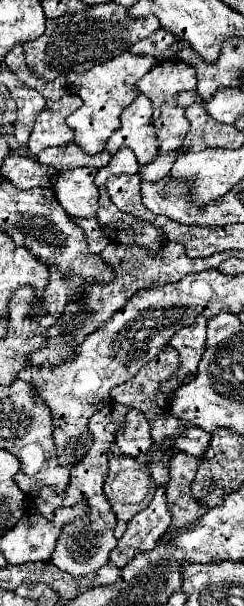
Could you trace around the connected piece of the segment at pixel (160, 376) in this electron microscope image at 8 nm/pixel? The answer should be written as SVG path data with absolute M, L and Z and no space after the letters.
M165 346L147 366L143 366L131 380L115 386L111 398L119 404L129 404L145 414L147 420L155 418L163 410L169 410L167 400L157 396L157 388L177 370L179 356L173 346Z

